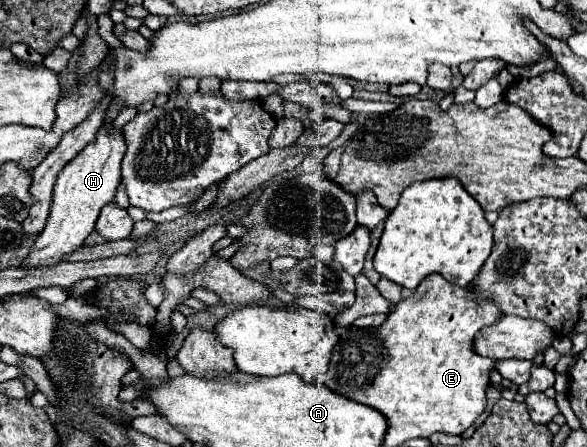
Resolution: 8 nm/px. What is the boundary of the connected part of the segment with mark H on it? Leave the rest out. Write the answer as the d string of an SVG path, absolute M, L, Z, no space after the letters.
M101 127L97 133L97 143L89 143L89 147L85 147L73 161L69 161L63 167L53 189L47 225L37 235L29 255L23 259L25 269L53 267L83 245L83 241L95 227L101 207L105 207L115 199L117 185L121 183L123 157L125 157L123 133L115 127L111 127L111 131L107 127Z

